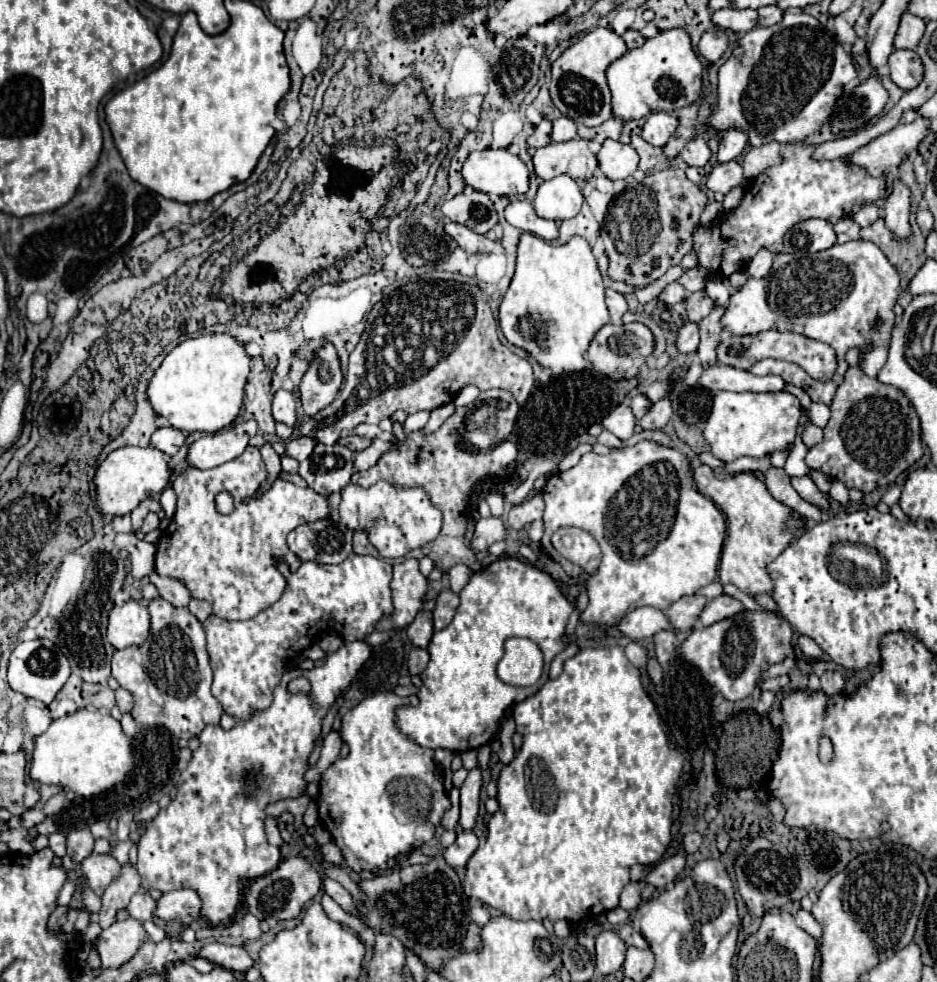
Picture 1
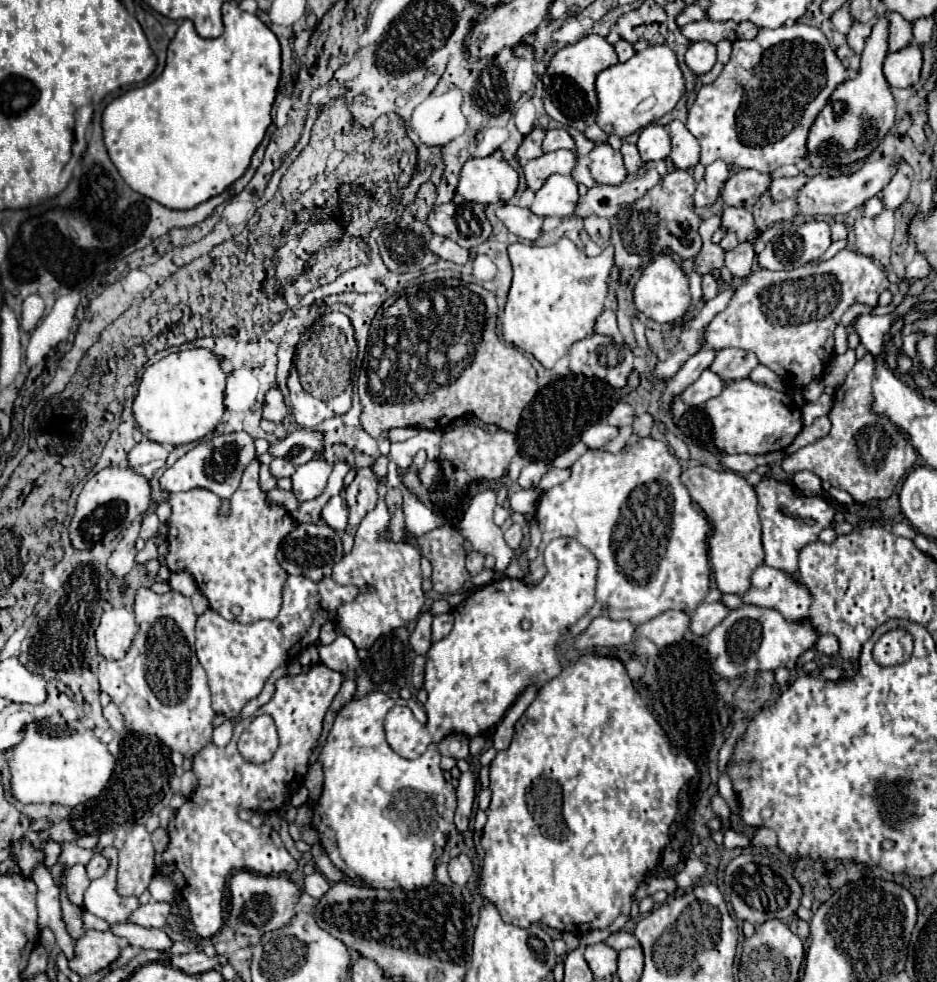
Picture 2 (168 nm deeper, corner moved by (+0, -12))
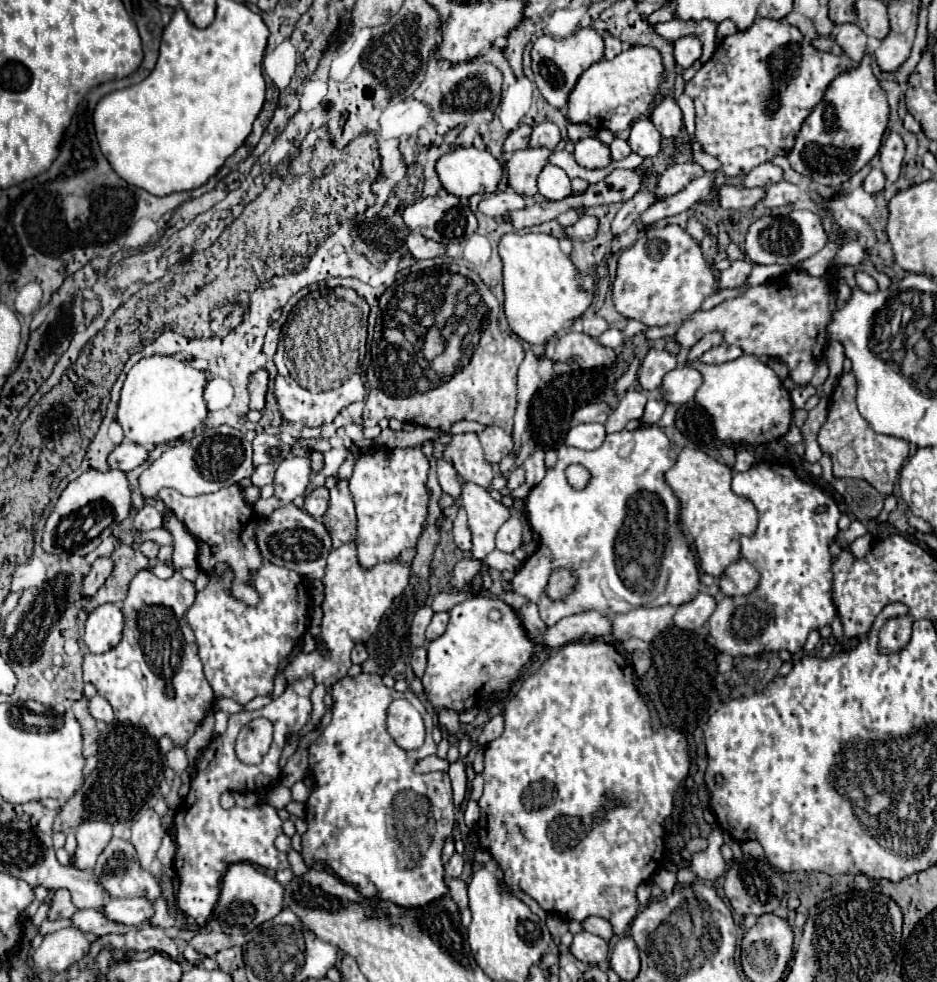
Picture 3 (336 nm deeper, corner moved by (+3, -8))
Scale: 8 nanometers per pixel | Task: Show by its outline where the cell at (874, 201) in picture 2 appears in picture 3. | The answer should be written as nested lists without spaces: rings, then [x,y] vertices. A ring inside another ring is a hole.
[[[872,169],[870,175],[864,179],[862,189],[864,189],[866,193],[870,193],[870,195],[876,195],[876,193],[880,193],[880,191],[884,189],[884,181],[886,181],[884,173],[882,173],[880,169]]]

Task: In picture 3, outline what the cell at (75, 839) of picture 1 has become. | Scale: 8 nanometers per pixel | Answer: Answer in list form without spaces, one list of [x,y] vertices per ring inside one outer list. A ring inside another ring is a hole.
[[[58,889],[52,897],[52,907],[48,911],[48,919],[62,919],[62,917],[72,917],[76,913],[76,907],[70,899],[68,889]]]

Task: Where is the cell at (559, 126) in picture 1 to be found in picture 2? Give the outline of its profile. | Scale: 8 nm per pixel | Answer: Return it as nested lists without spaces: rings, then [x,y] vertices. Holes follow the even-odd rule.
[[[549,129],[543,139],[543,151],[557,151],[557,149],[569,149],[575,151],[575,141],[565,129]]]

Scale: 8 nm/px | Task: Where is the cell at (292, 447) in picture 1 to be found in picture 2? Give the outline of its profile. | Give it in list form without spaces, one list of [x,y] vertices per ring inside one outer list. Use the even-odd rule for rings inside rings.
[[[273,459],[269,463],[269,471],[275,479],[281,479],[281,477],[291,477],[293,475],[293,465],[289,465],[289,461],[281,461],[281,459]]]

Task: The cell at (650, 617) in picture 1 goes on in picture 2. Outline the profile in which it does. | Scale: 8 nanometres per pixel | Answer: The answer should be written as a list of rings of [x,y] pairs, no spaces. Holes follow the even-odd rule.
[[[607,615],[595,617],[589,627],[579,633],[573,641],[573,647],[579,651],[593,647],[621,647],[623,643],[631,643],[635,637],[635,625],[629,621],[615,621]]]

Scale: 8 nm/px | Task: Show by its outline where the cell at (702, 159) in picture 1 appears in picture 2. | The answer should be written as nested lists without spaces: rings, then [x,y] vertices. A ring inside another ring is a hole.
[[[671,121],[667,125],[671,135],[671,161],[679,169],[689,169],[699,163],[699,143],[697,139],[687,131],[687,127],[681,121]]]

